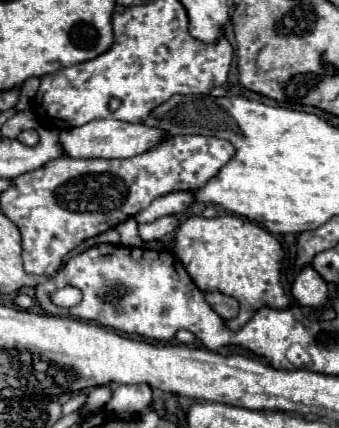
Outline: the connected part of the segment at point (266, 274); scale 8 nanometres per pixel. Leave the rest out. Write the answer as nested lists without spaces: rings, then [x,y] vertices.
[[[231,213],[213,219],[189,217],[169,241],[161,241],[165,249],[173,249],[199,289],[219,291],[239,299],[241,311],[237,317],[227,321],[229,329],[241,329],[261,307],[289,307],[289,299],[281,287],[283,249],[263,227]]]

